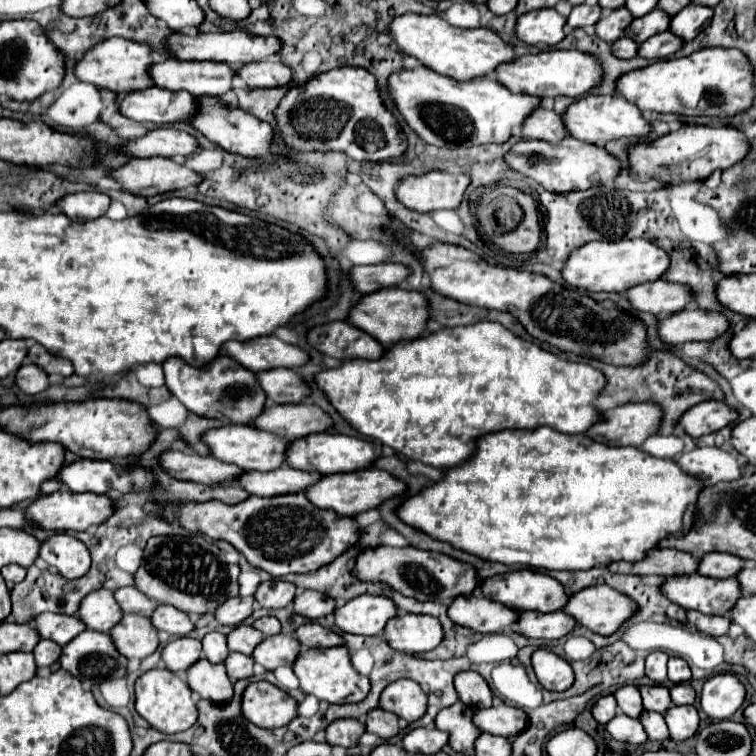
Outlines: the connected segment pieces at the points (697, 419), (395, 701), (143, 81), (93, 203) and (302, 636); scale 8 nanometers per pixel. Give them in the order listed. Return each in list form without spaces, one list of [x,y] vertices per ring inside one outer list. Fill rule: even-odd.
[[[706,401],[688,409],[682,415],[680,427],[692,437],[702,437],[714,431],[720,431],[726,425],[732,425],[738,419],[738,411],[728,407],[724,401]]]
[[[400,679],[390,683],[380,695],[380,709],[394,711],[398,717],[414,723],[422,719],[428,709],[428,695],[416,681]]]
[[[112,37],[110,41],[102,41],[102,45],[96,45],[78,61],[76,77],[86,83],[94,83],[100,89],[110,89],[116,93],[132,93],[152,87],[150,67],[152,67],[152,47],[148,43],[138,43],[122,37]]]
[[[86,191],[86,193],[72,193],[64,195],[58,203],[56,209],[70,217],[72,221],[84,223],[88,219],[102,217],[110,205],[110,197],[98,191]]]
[[[306,623],[302,627],[296,629],[296,637],[302,643],[304,649],[310,647],[338,647],[338,645],[346,645],[346,641],[334,633],[332,629],[326,629],[318,623]]]

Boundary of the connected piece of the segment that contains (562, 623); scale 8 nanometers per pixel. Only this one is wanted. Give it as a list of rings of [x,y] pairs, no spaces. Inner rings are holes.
[[[554,611],[554,613],[520,613],[520,621],[516,629],[530,637],[530,639],[560,639],[568,635],[578,623],[574,621],[572,615],[564,611]]]

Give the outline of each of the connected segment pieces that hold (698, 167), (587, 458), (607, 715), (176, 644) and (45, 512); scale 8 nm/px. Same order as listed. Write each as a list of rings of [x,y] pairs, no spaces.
[[[686,125],[674,133],[668,133],[656,143],[638,143],[630,147],[630,169],[632,177],[646,181],[656,177],[668,185],[678,185],[682,181],[706,179],[716,169],[724,171],[750,153],[748,137],[734,127],[710,127],[710,125]]]
[[[538,427],[534,431],[520,431],[520,429],[508,429],[508,431],[498,431],[498,433],[488,433],[478,439],[476,453],[470,461],[452,467],[446,471],[446,477],[438,483],[430,483],[424,487],[418,495],[408,497],[404,505],[398,509],[398,515],[402,521],[408,525],[414,525],[414,529],[422,529],[434,539],[448,541],[450,545],[464,549],[468,553],[474,553],[486,561],[496,561],[496,563],[506,563],[506,565],[528,565],[534,569],[548,569],[548,571],[586,571],[596,565],[610,565],[614,561],[642,561],[648,551],[656,549],[658,543],[666,537],[676,537],[692,529],[694,517],[698,515],[698,495],[704,489],[704,483],[690,475],[684,473],[676,461],[672,459],[658,459],[652,457],[636,447],[610,447],[604,443],[598,443],[586,435],[562,435],[560,431],[554,431],[552,427]]]
[[[614,695],[600,697],[598,703],[592,707],[592,715],[598,723],[608,723],[616,713],[618,713],[618,705],[616,705]]]
[[[178,637],[170,641],[162,651],[162,661],[166,669],[174,673],[184,673],[202,657],[202,643],[192,637]]]
[[[56,491],[52,495],[40,495],[28,509],[28,519],[36,523],[42,529],[52,531],[86,531],[92,525],[104,523],[114,513],[114,501],[108,495],[96,495],[96,493],[68,493],[68,491]]]

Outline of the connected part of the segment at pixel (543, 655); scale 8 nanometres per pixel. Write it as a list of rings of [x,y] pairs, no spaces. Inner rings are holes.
[[[546,649],[534,651],[532,667],[540,685],[548,691],[566,691],[574,683],[574,671],[570,663],[552,651]]]

